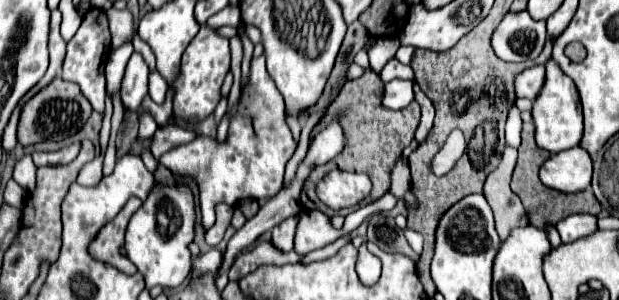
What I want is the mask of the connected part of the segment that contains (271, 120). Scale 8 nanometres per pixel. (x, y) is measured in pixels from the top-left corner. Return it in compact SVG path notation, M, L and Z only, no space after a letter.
M257 57L251 61L251 81L241 93L241 109L235 119L231 119L229 135L225 143L219 143L215 137L200 136L187 143L179 145L163 155L163 165L179 179L191 177L199 185L199 209L201 209L201 227L207 231L215 223L215 205L217 203L229 203L237 205L241 199L257 199L257 201L267 201L273 195L277 195L279 187L283 187L283 175L285 175L285 165L291 159L291 155L297 149L297 141L293 139L287 123L285 123L285 103L281 99L281 93L277 91L273 79L269 77L265 69L265 57Z

